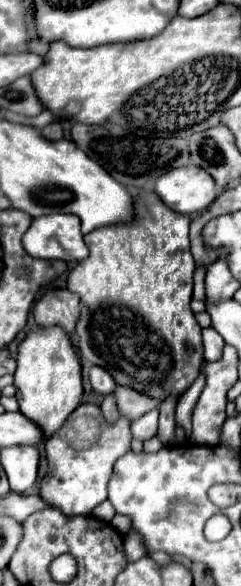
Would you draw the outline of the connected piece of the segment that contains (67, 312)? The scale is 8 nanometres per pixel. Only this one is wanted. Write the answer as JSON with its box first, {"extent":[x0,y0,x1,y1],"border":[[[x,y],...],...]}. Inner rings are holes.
{"extent":[34,290,80,350],"border":[[[48,290],[42,294],[40,302],[34,306],[34,318],[40,328],[60,326],[72,338],[74,348],[78,350],[76,324],[80,318],[80,300],[68,290]]]}

